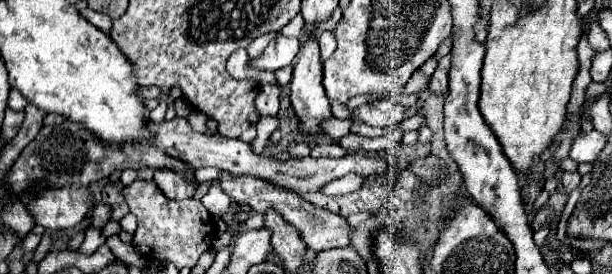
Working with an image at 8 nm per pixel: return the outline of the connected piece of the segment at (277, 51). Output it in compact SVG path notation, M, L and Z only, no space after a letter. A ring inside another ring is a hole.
M277 33L277 37L265 47L263 55L255 61L251 61L251 67L257 69L267 69L267 71L277 71L285 65L291 65L297 57L299 41L293 37L285 37L283 33Z

